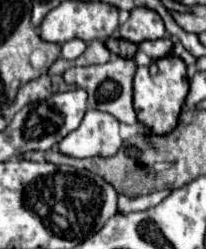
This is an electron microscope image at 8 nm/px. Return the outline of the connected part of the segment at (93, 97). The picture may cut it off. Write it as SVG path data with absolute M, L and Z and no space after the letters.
M114 57L112 61L104 65L90 65L90 67L72 67L64 71L64 83L66 85L76 85L82 87L88 93L88 105L90 109L106 111L114 115L118 121L134 125L136 123L136 113L132 107L132 79L136 73L136 63L134 59L124 59L124 57Z

